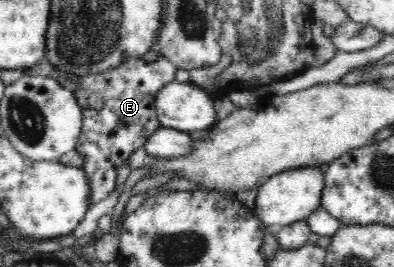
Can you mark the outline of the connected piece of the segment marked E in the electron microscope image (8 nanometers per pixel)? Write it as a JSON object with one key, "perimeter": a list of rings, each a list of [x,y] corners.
{"perimeter":[[[150,51],[141,59],[127,60],[120,67],[100,75],[71,77],[79,86],[75,94],[84,112],[76,151],[84,158],[80,168],[87,171],[92,182],[91,204],[101,202],[117,189],[117,168],[162,127],[157,121],[156,100],[164,87],[175,81],[177,70],[173,62]]]}

